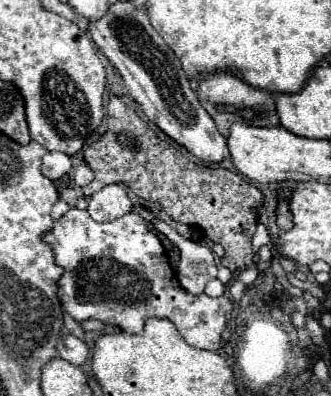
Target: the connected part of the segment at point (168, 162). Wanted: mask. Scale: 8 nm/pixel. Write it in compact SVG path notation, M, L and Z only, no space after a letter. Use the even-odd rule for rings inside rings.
M110 97L108 131L84 151L84 161L92 167L100 183L124 183L138 197L160 203L176 223L200 227L206 239L226 249L222 265L230 267L230 271L240 271L254 263L250 241L264 203L262 191L244 181L236 171L196 165L172 143L156 137L148 123L140 119L132 107L124 105L120 97Z

